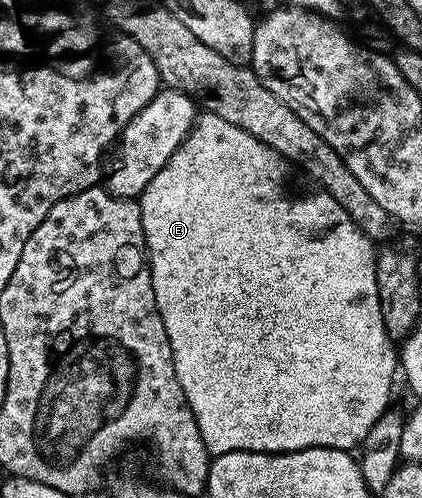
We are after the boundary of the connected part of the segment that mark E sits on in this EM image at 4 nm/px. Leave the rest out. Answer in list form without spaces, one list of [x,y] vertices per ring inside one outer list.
[[[202,113],[195,118],[194,128],[186,134],[186,140],[168,157],[168,165],[148,181],[148,185],[142,190],[140,202],[142,204],[142,228],[146,238],[146,254],[150,261],[150,276],[152,277],[152,289],[156,293],[156,309],[158,315],[164,321],[164,329],[168,333],[168,341],[172,345],[172,361],[176,365],[176,377],[180,381],[180,389],[184,389],[184,397],[196,417],[196,425],[200,425],[200,437],[204,437],[204,445],[210,450],[211,456],[232,453],[233,451],[269,451],[281,453],[283,451],[303,451],[309,447],[331,447],[341,451],[353,452],[365,444],[372,425],[391,406],[390,390],[394,387],[394,370],[399,370],[399,356],[396,354],[395,344],[392,342],[389,333],[384,329],[384,317],[380,313],[380,293],[376,289],[376,243],[369,239],[344,213],[344,209],[331,195],[327,195],[321,189],[314,189],[311,195],[302,195],[295,203],[290,203],[290,195],[282,188],[282,182],[286,179],[287,160],[268,145],[264,145],[252,133],[240,129],[240,125],[232,125],[232,121],[224,121],[224,117]]]

